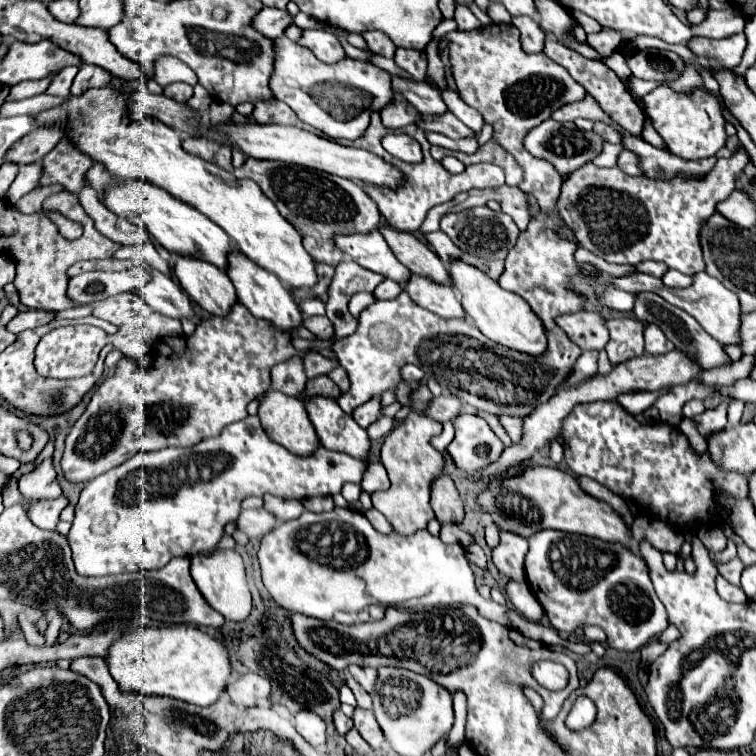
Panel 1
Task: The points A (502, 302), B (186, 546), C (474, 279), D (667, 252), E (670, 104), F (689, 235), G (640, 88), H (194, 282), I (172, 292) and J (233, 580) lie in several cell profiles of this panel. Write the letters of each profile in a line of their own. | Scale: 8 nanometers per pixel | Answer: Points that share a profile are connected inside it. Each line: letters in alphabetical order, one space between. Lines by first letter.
A C
B
D F
E
G
H
I
J

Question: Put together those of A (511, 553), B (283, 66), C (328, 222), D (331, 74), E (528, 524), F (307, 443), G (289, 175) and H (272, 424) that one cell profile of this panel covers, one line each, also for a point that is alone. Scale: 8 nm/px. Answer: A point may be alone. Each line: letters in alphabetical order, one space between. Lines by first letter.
A
B D
C G
E
F H

